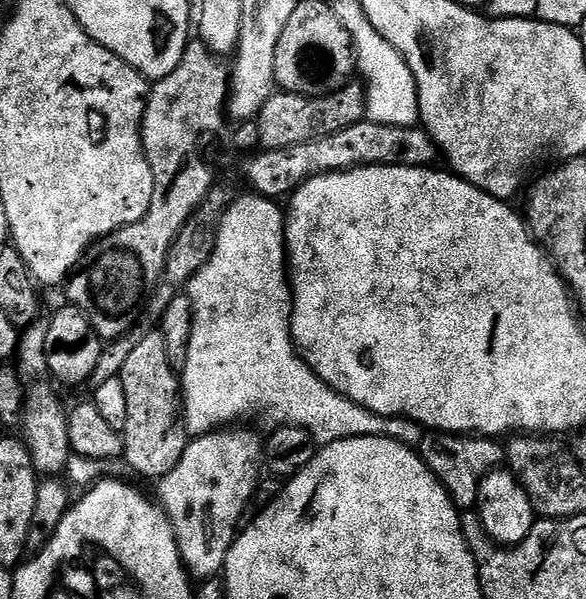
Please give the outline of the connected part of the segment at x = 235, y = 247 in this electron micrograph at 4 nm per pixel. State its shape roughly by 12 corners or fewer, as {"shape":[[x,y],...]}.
{"shape":[[247,192],[185,290],[183,418],[259,413],[319,446],[425,427],[321,380],[291,341],[285,210]]}

